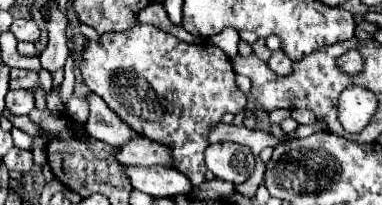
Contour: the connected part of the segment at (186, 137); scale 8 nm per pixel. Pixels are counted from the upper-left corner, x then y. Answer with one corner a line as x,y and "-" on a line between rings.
136,23
136,29
128,29
128,33
108,33
102,35
102,43
88,43
80,69
86,85
100,95
132,129
152,141
170,145
174,167
182,171
194,187
200,187
205,181
204,151
210,125
220,123
226,113
236,115
246,109
246,95
238,91
234,83
236,73
232,71
228,55
220,47
210,43
182,43
152,25

